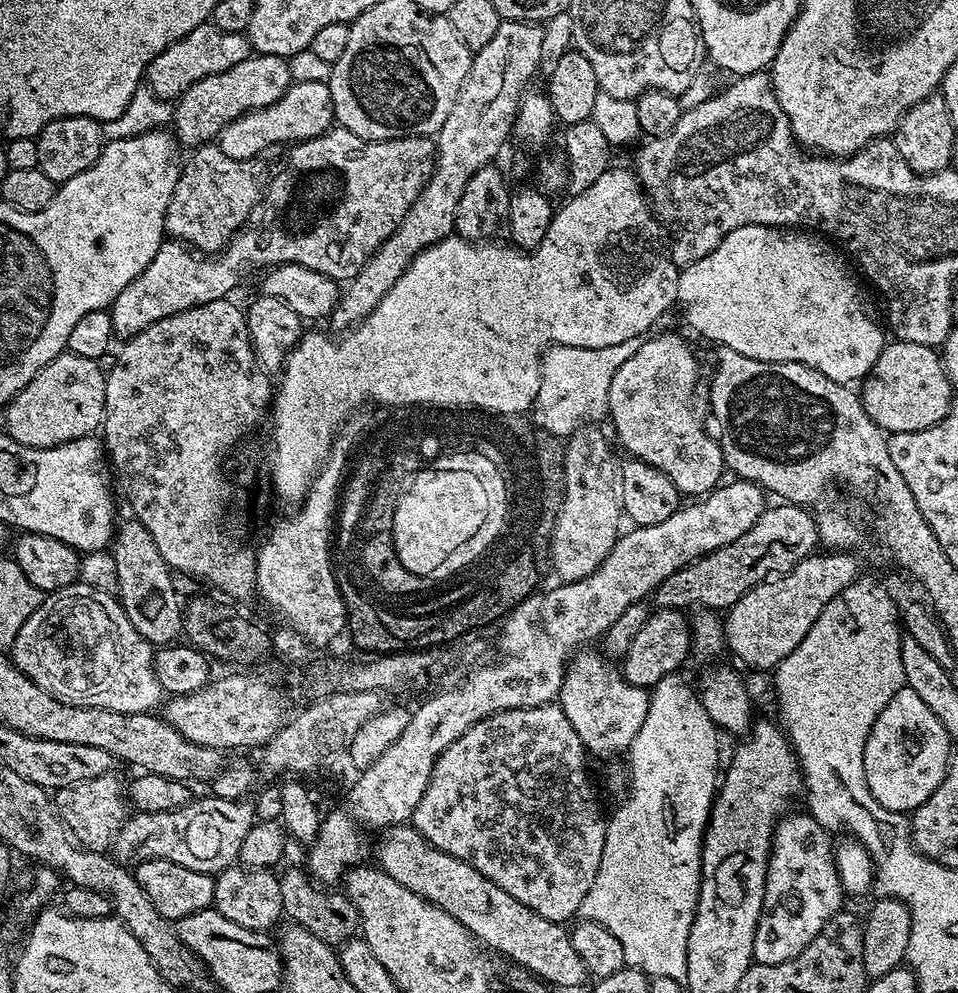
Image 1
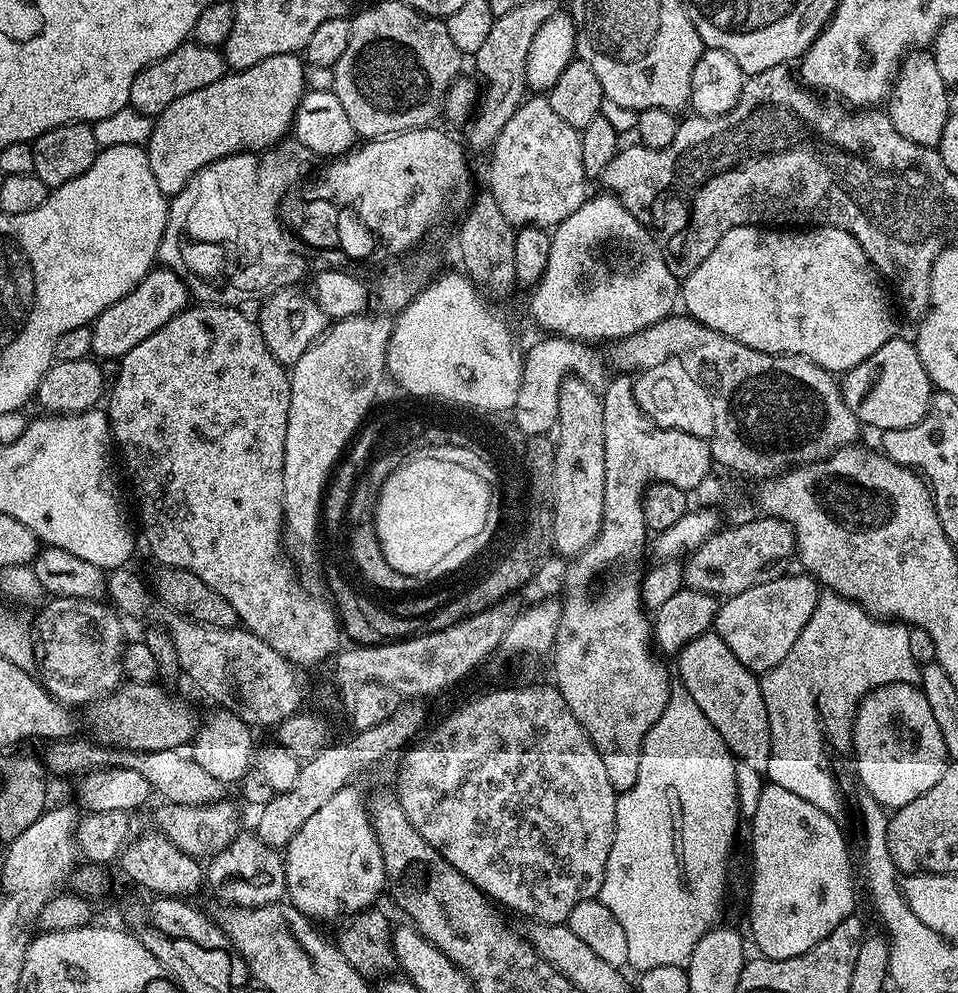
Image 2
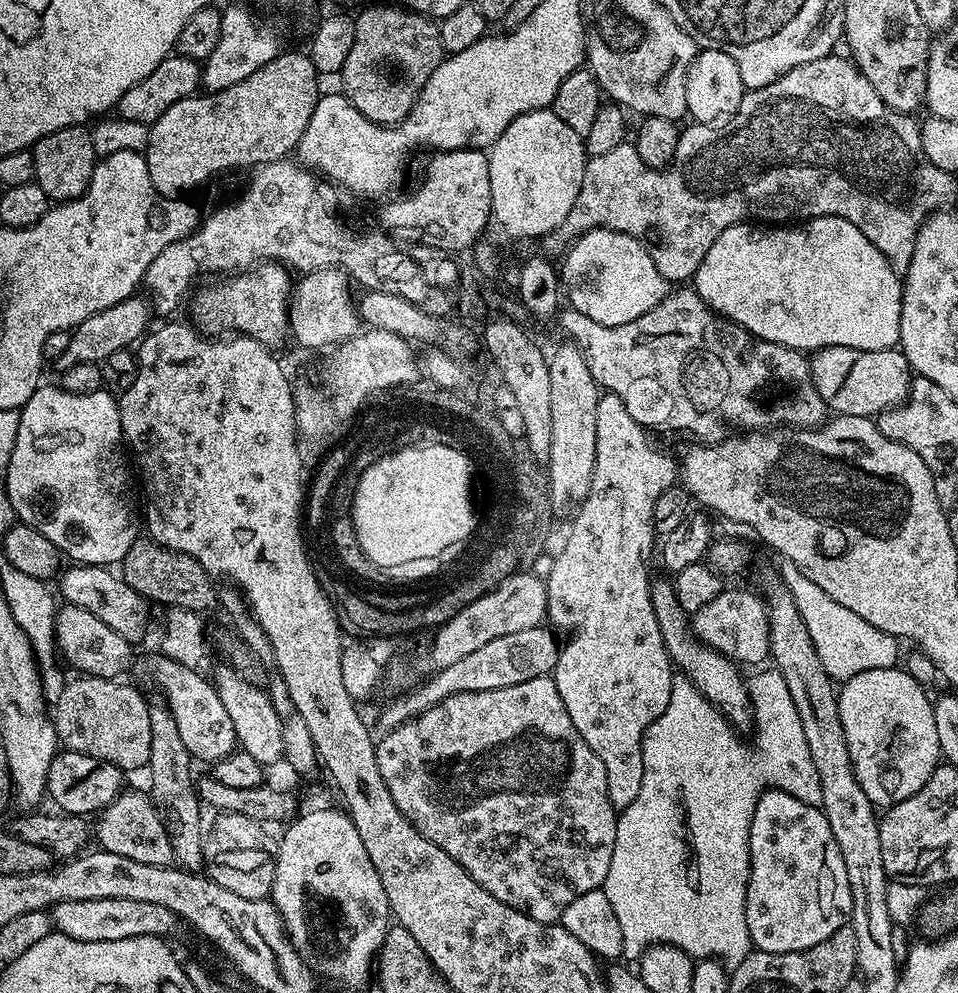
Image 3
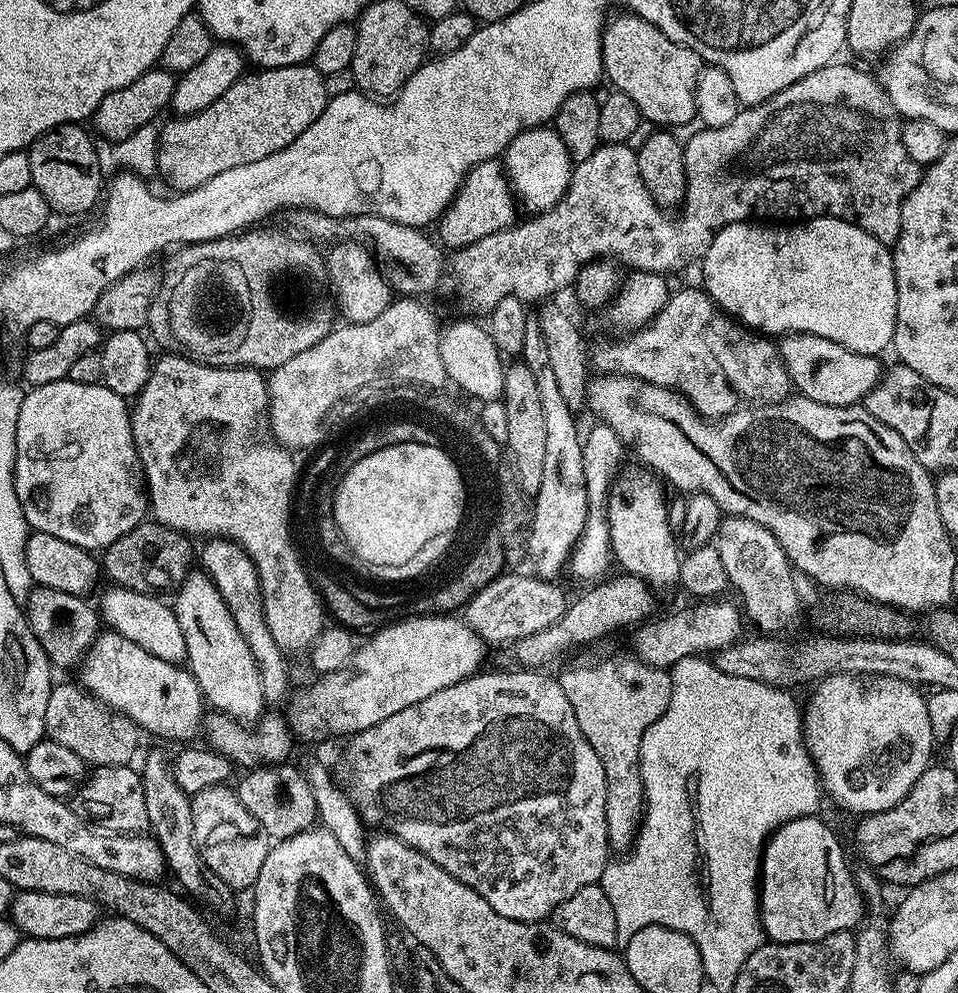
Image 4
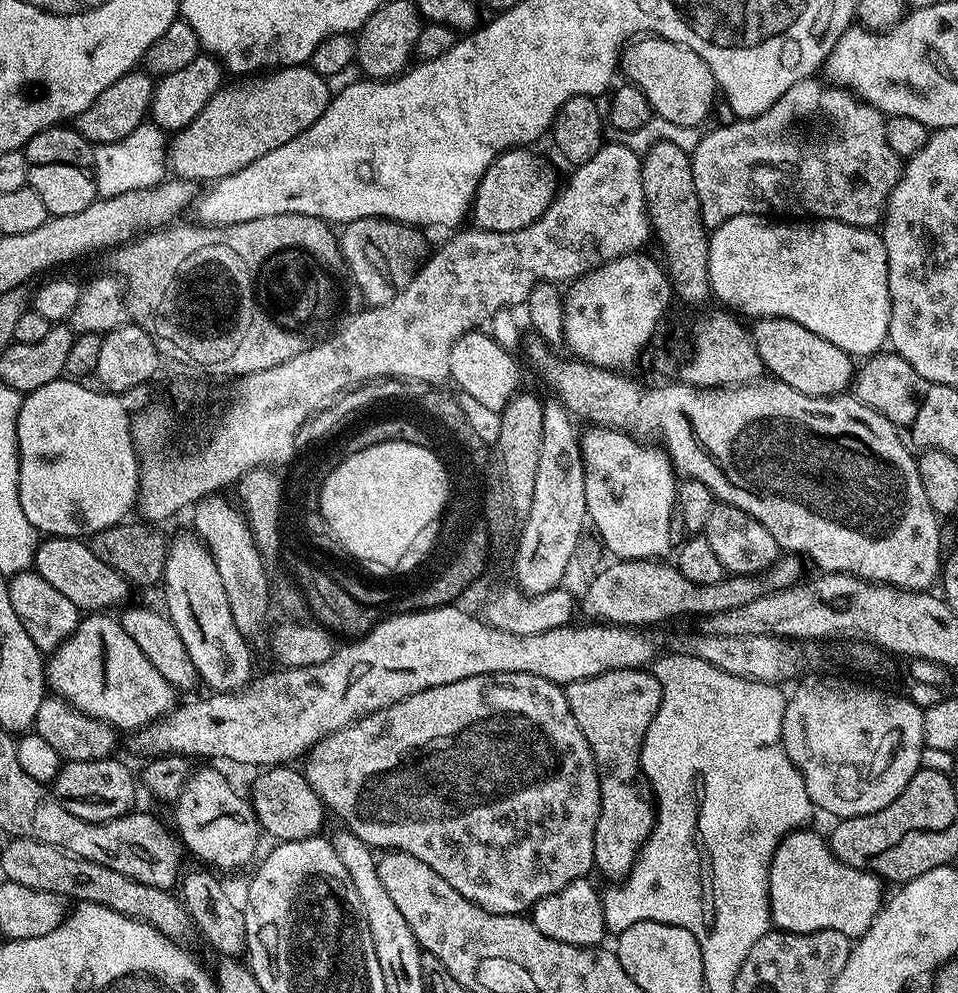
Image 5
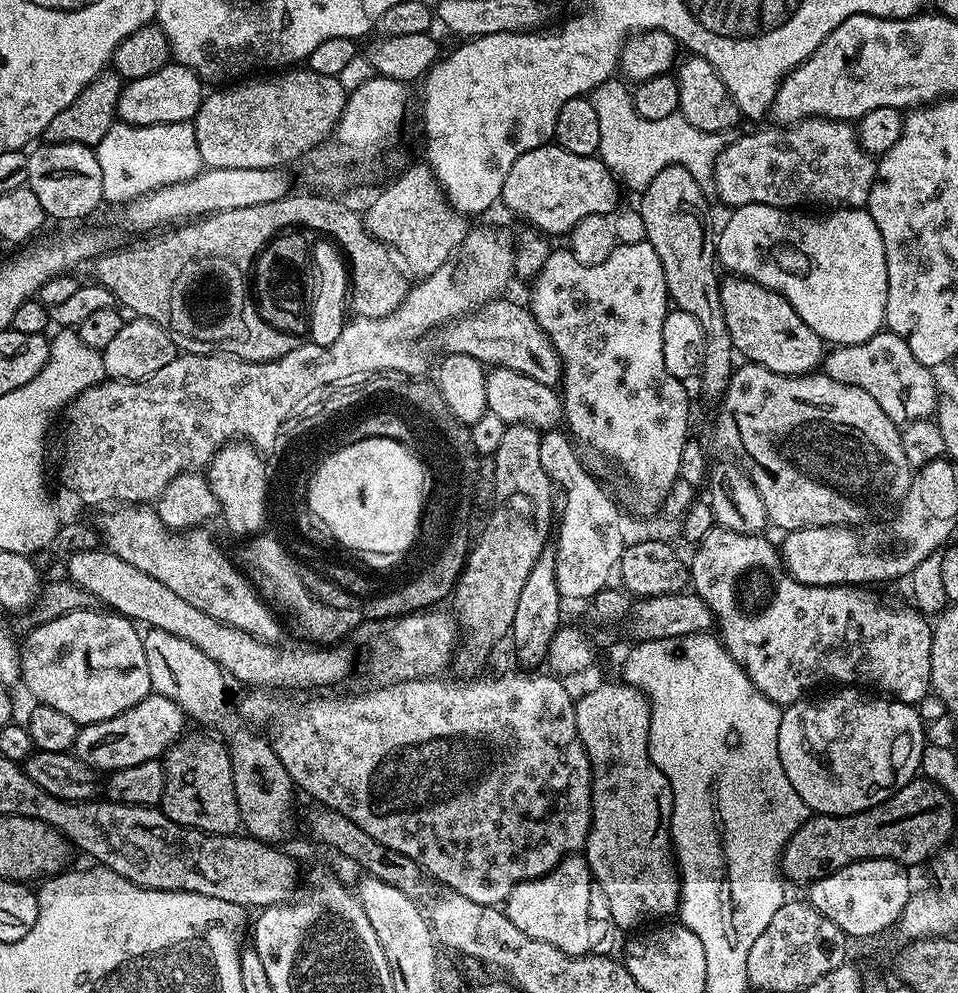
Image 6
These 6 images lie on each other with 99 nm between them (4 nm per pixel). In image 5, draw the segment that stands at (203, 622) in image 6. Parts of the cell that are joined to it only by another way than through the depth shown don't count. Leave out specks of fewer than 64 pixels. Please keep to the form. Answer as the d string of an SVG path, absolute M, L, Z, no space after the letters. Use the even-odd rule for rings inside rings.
M58 536L45 539L36 551L34 571L42 578L46 578L46 582L50 582L50 586L54 586L58 594L70 598L70 602L74 602L74 606L84 614L112 610L108 608L122 603L127 598L130 587L129 581L118 569L102 562L102 559L94 554L94 550L80 538Z

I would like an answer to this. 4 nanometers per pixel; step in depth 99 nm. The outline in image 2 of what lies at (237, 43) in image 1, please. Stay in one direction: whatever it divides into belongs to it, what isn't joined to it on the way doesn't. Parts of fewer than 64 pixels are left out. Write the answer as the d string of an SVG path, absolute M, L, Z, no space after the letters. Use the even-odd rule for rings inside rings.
M185 42L166 58L142 69L138 78L134 78L134 86L130 86L128 103L134 110L155 118L166 110L166 106L170 106L170 102L174 102L174 98L183 98L194 90L202 90L202 86L210 86L210 82L218 82L218 78L225 75L226 65L221 49Z

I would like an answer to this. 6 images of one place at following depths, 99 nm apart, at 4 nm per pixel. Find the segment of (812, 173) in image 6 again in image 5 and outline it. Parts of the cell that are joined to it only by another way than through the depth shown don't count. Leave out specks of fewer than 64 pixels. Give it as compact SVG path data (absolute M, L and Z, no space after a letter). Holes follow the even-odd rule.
M813 79L803 80L794 86L790 86L790 90L786 90L786 94L782 94L782 98L778 98L778 102L774 102L774 106L770 106L770 110L766 110L762 114L758 114L752 120L733 119L733 124L728 124L725 128L716 128L713 132L704 132L700 138L700 144L691 153L694 171L696 174L696 193L698 194L698 202L700 203L700 213L704 218L704 224L709 230L722 226L722 222L726 222L735 216L742 214L754 214L755 216L766 216L776 218L815 218L817 220L837 220L838 222L846 222L853 224L859 228L875 229L881 223L884 206L889 193L892 192L893 185L896 184L902 170L901 157L895 156L888 148L888 143L884 137L884 121L885 117L877 108L859 102L849 93L839 90L834 86L823 86L819 88Z

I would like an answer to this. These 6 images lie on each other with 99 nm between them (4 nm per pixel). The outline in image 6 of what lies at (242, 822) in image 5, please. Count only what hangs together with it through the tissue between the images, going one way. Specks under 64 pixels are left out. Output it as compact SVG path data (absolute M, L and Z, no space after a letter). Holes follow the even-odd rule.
M212 734L206 735L210 736L185 735L164 753L162 763L166 786L159 807L175 824L181 824L183 828L197 828L200 832L211 832L214 836L230 836L241 827L240 811L234 794L232 759L223 739Z

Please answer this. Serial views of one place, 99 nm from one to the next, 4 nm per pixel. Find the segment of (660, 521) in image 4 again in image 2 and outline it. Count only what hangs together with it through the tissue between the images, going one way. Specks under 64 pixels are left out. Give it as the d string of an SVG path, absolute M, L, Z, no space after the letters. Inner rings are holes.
M709 630L694 638L681 652L675 653L674 672L679 683L698 702L698 710L710 718L710 726L718 730L728 751L752 772L767 773L772 757L770 722L766 714L766 702L762 702L760 676L751 672L742 662L730 658L726 642Z

